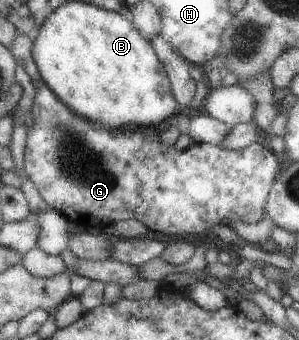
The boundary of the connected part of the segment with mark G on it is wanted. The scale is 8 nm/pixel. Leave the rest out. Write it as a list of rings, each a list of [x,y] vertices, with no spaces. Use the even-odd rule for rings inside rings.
[[[43,82],[34,85],[35,95],[33,102],[27,112],[31,119],[31,124],[26,129],[25,146],[23,148],[23,178],[29,179],[37,189],[39,196],[48,204],[49,208],[62,214],[67,221],[95,227],[101,231],[106,223],[115,222],[123,219],[133,219],[141,222],[148,230],[163,232],[169,236],[179,236],[179,234],[205,234],[210,232],[216,224],[221,226],[230,226],[232,222],[246,222],[253,224],[259,222],[264,217],[264,202],[269,189],[278,173],[277,162],[274,153],[267,147],[263,141],[255,141],[240,149],[227,150],[217,145],[209,143],[192,143],[183,150],[177,150],[172,146],[161,147],[158,142],[158,136],[153,135],[146,129],[140,135],[130,132],[128,136],[121,136],[118,131],[103,130],[98,125],[93,125],[87,119],[80,117],[69,110],[56,96],[43,84]]]

